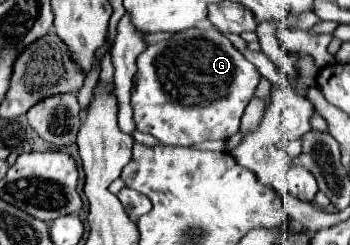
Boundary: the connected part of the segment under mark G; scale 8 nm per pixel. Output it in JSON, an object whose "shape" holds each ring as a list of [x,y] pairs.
{"shape":[[[185,29],[175,33],[171,39],[155,43],[137,57],[137,73],[133,77],[131,107],[137,131],[149,133],[163,145],[199,145],[209,139],[229,139],[239,131],[239,121],[249,99],[259,83],[259,71],[251,61],[237,51],[225,35],[215,29]]]}

